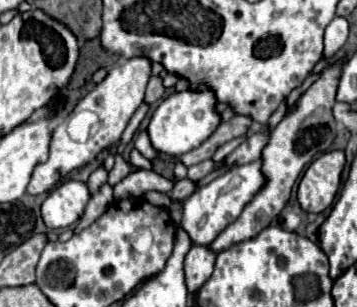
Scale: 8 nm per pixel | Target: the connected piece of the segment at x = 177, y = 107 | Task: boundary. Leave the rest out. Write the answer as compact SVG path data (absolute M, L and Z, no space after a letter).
M209 89L203 91L181 91L169 95L151 115L147 133L151 139L151 145L159 153L167 153L171 157L181 157L187 151L199 147L219 125L219 115L215 113L215 95Z

